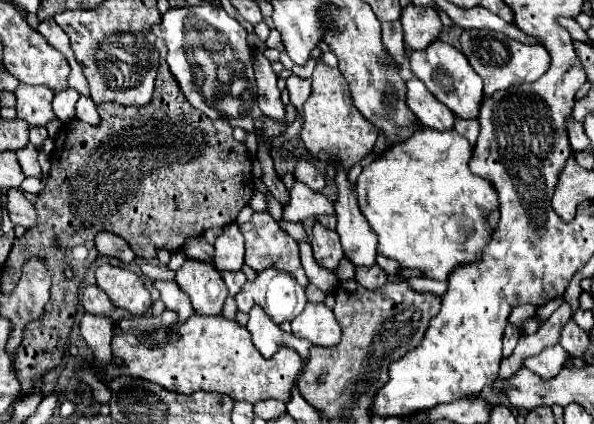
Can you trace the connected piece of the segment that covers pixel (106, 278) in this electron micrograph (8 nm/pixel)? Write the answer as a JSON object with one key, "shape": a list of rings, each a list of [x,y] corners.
{"shape":[[[102,264],[96,268],[96,284],[108,294],[114,306],[126,308],[136,316],[144,314],[150,306],[150,292],[144,280],[132,270]]]}

